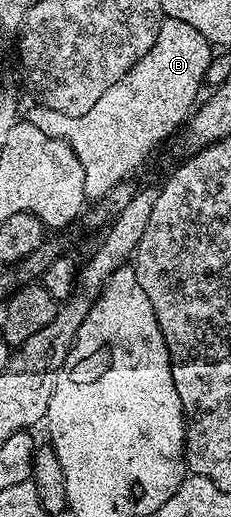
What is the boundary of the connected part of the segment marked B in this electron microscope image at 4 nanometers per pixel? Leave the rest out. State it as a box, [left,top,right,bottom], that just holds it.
[27,19,214,201]

